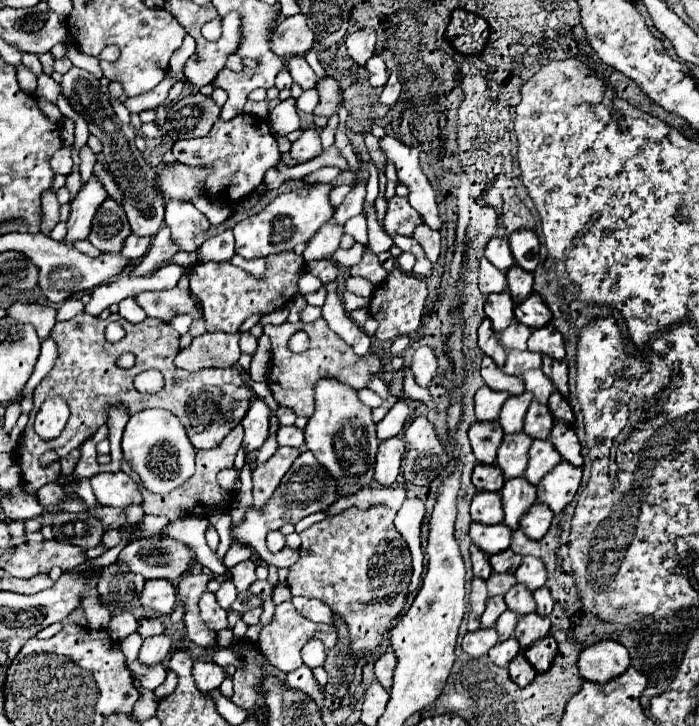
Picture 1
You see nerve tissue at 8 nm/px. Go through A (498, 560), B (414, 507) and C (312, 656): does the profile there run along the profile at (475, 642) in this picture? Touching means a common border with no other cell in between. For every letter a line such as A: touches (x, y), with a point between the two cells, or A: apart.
A: apart
B: apart
C: apart

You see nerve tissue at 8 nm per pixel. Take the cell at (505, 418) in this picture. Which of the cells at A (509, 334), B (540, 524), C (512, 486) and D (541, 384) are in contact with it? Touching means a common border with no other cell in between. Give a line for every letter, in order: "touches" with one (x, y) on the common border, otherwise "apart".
A: apart
B: apart
C: apart
D: touches (530, 393)

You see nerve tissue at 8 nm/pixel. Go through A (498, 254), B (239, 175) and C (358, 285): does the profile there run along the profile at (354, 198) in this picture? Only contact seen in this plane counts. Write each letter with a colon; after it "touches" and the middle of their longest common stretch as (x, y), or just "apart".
A: apart
B: apart
C: apart

